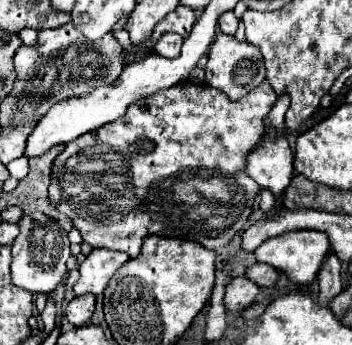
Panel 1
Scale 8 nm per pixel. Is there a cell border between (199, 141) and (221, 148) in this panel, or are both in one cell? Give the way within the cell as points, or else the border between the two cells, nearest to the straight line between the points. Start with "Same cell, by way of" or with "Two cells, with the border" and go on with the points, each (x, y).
Same cell, by way of (210, 158)

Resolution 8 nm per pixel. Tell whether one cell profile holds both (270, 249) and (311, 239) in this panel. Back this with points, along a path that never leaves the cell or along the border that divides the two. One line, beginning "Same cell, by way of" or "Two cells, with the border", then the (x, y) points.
Same cell, by way of (290, 241)

